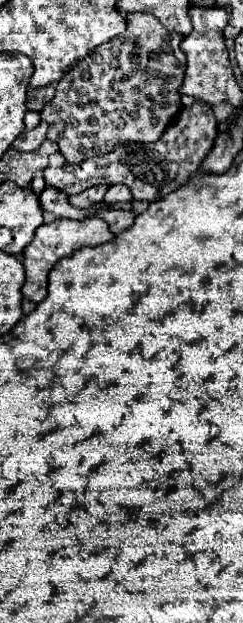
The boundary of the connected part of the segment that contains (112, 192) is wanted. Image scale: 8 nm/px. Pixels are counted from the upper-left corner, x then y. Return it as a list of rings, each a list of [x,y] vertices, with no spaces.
[[[116,183],[116,185],[108,185],[108,191],[106,191],[106,199],[104,201],[108,201],[108,203],[128,203],[132,199],[132,195],[130,195],[130,189],[128,189],[128,185],[124,185],[124,183]]]

